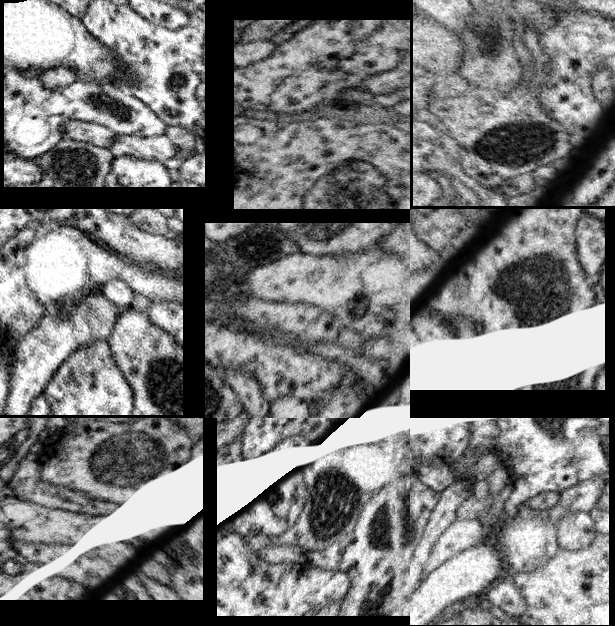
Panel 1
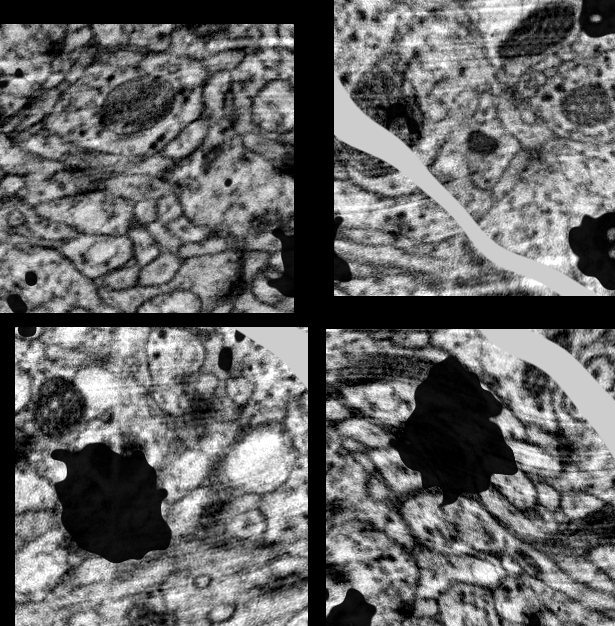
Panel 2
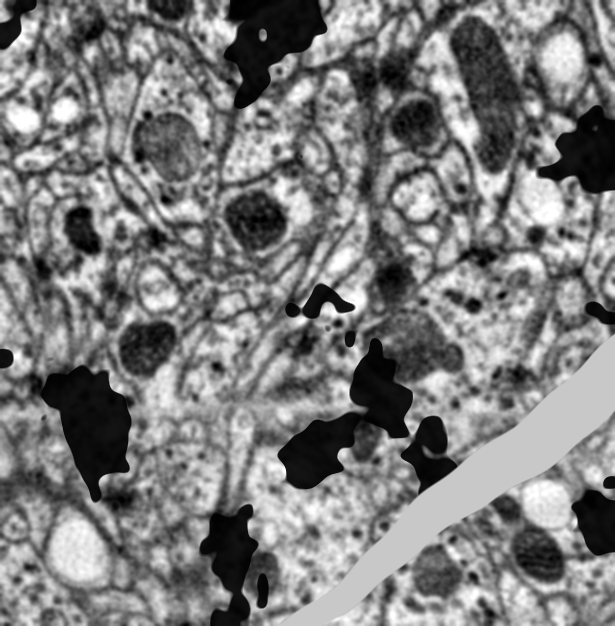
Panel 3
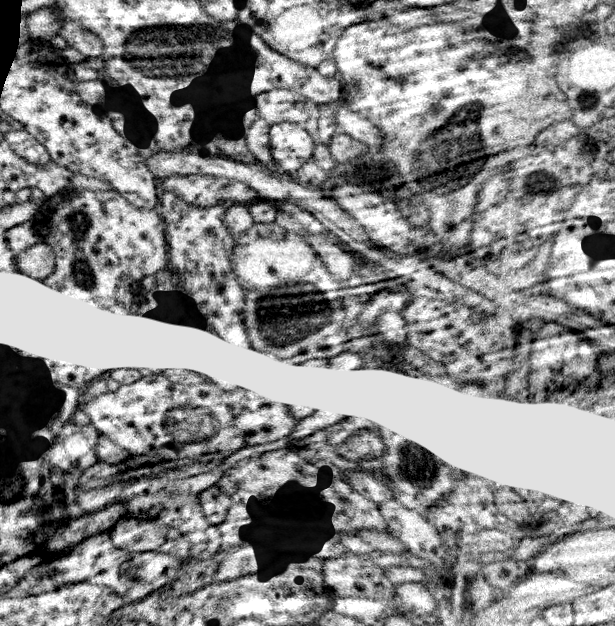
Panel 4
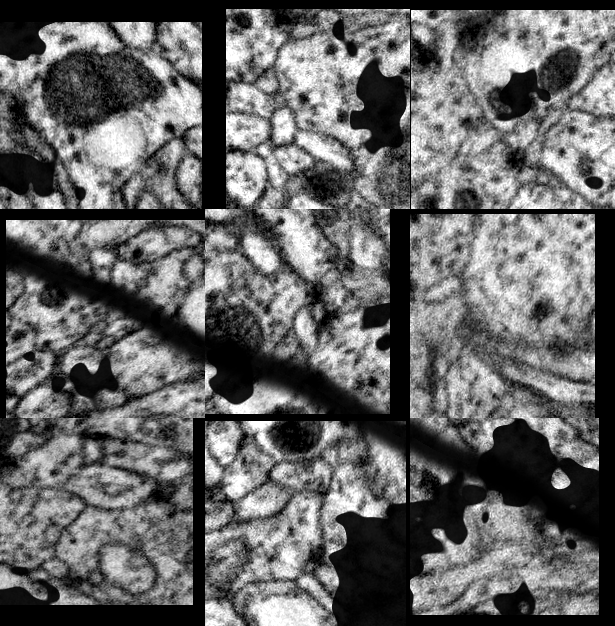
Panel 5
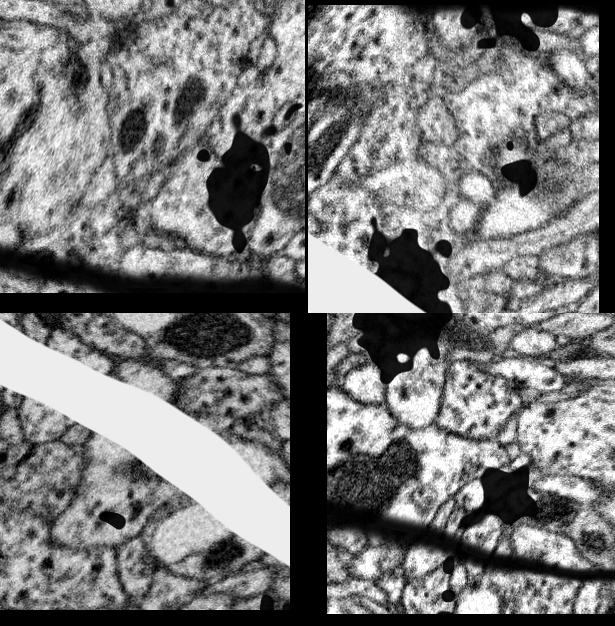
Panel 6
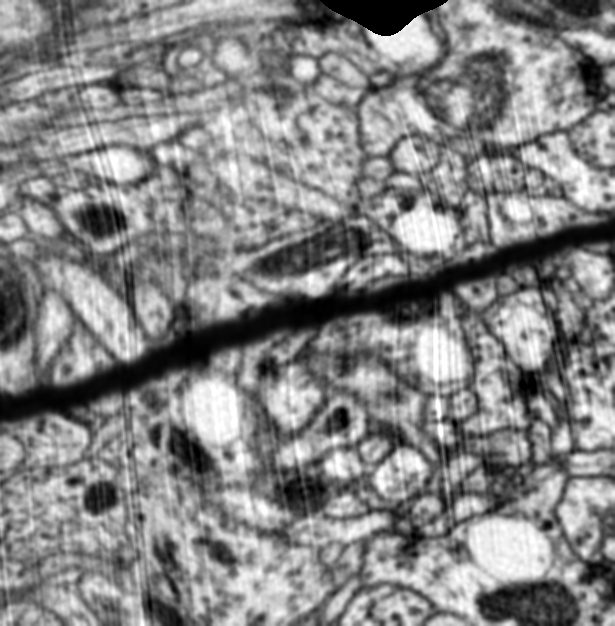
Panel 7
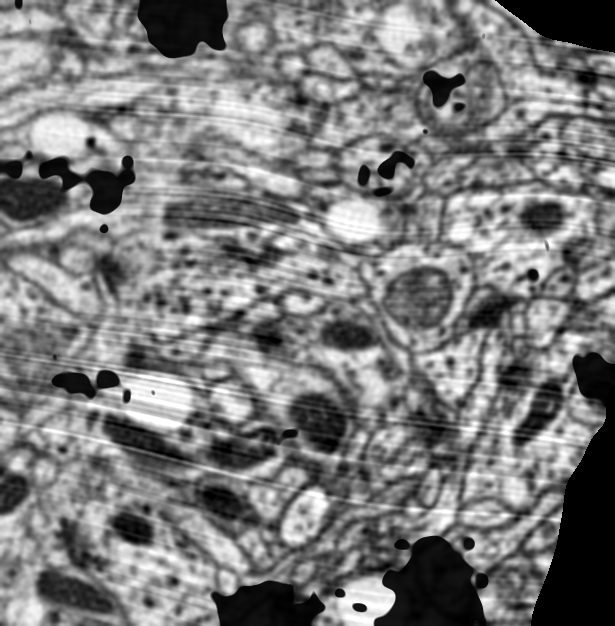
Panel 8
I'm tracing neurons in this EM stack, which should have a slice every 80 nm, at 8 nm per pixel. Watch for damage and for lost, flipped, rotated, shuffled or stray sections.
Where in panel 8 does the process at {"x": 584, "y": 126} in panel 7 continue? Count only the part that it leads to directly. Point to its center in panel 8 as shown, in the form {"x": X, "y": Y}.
{"x": 602, "y": 140}

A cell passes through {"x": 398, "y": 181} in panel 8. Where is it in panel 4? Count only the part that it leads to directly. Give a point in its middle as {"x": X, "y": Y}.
{"x": 233, "y": 526}

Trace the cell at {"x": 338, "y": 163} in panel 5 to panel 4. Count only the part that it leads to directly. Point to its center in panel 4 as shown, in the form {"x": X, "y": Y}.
{"x": 348, "y": 123}

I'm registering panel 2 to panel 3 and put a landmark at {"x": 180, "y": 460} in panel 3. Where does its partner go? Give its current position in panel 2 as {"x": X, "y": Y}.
{"x": 161, "y": 366}

